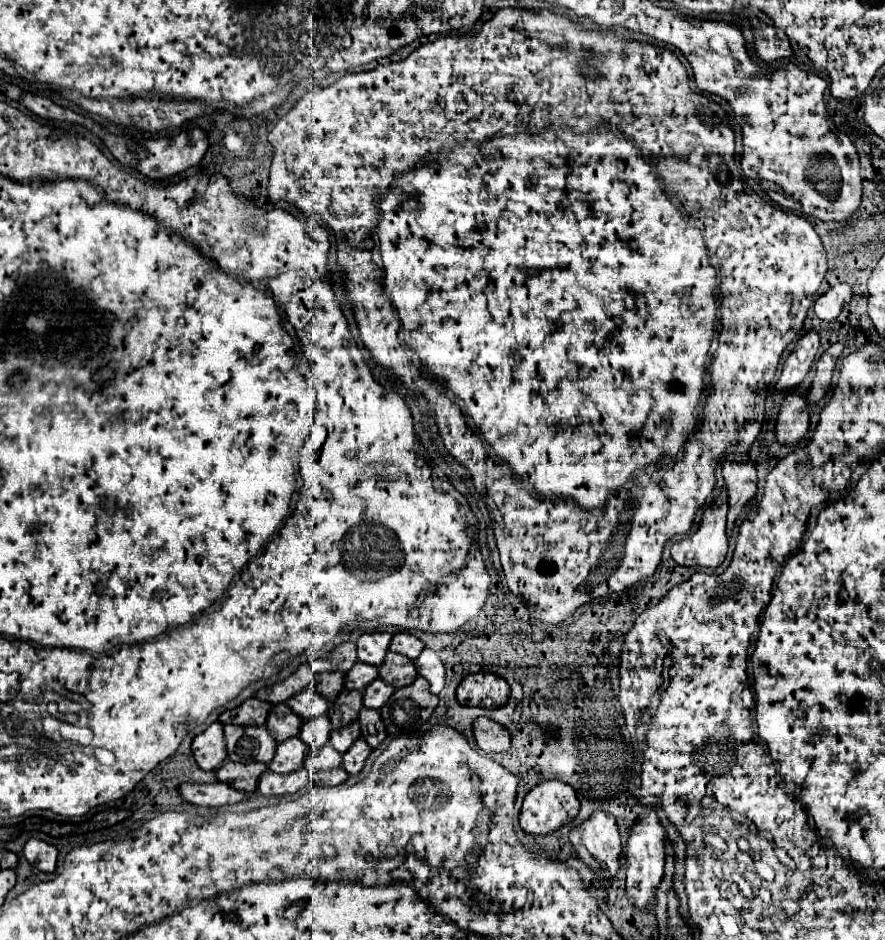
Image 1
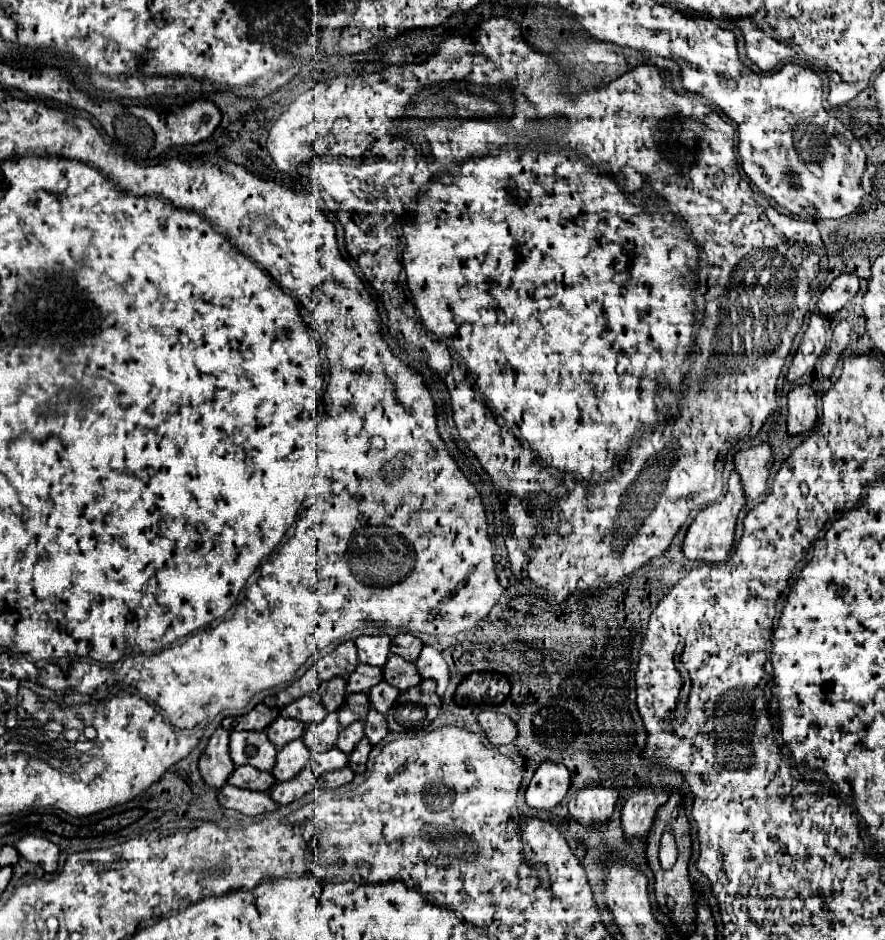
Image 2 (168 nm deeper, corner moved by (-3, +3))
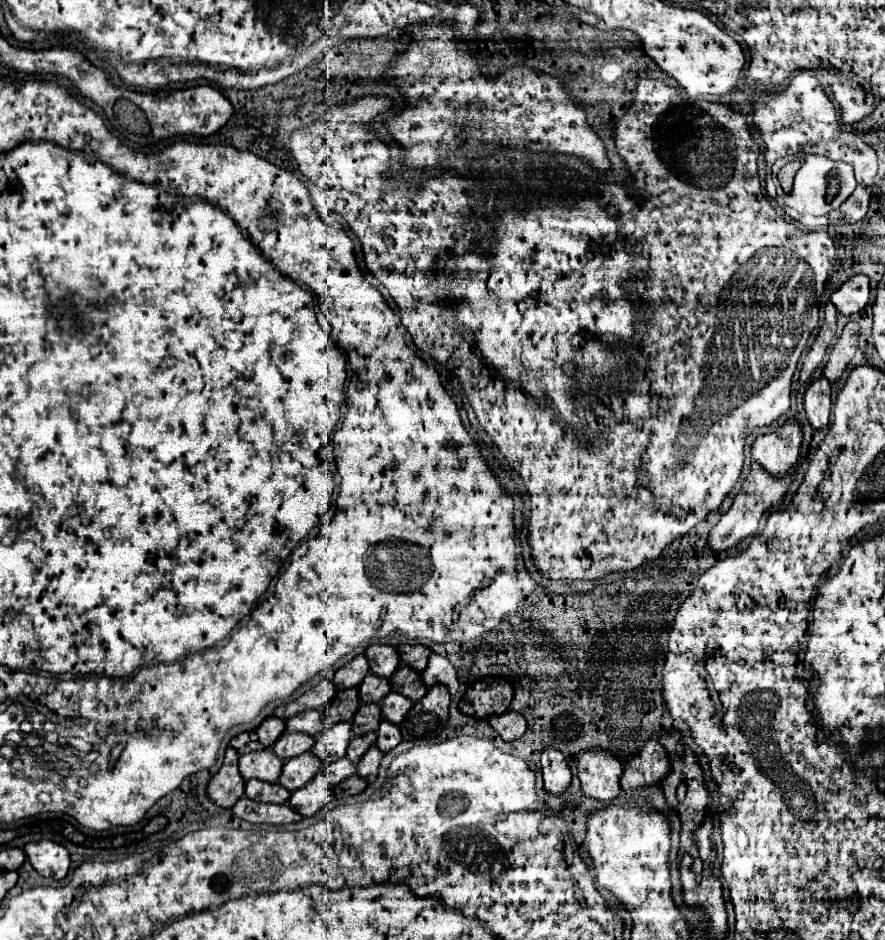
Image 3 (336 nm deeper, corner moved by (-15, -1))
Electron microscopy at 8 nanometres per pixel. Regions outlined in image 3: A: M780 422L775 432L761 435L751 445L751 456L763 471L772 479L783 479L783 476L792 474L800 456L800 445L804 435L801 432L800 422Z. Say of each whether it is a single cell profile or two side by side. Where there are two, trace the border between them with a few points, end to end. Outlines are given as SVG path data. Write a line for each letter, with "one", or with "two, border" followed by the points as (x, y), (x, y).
A: one

